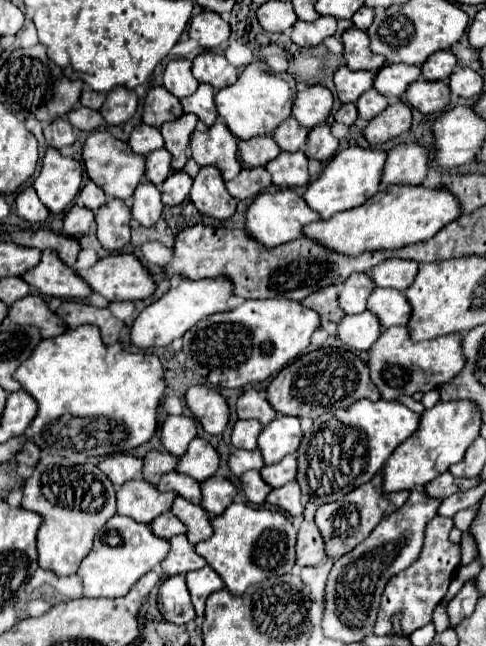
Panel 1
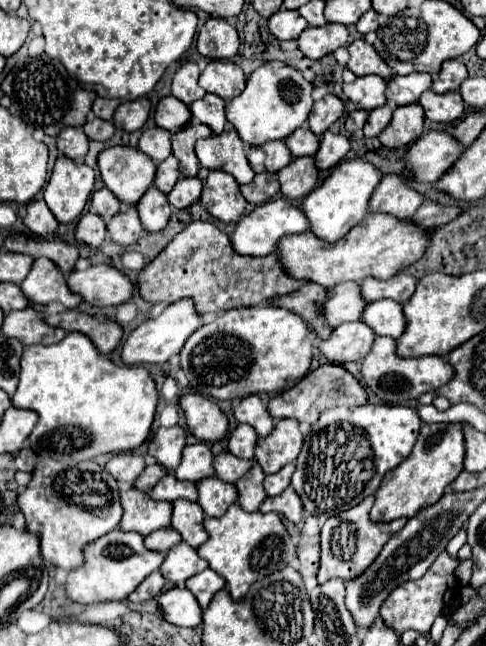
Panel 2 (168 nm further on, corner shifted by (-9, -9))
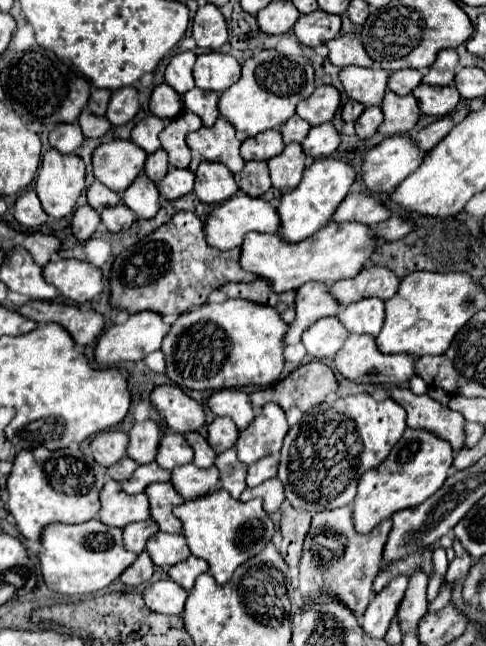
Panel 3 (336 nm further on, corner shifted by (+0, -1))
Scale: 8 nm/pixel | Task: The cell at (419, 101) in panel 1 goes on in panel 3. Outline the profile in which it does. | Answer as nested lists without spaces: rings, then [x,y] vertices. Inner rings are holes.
[[[420,83],[412,95],[418,101],[418,107],[422,113],[426,115],[438,115],[444,117],[448,113],[452,113],[460,101],[460,93],[456,87],[432,87],[432,85],[424,85]]]

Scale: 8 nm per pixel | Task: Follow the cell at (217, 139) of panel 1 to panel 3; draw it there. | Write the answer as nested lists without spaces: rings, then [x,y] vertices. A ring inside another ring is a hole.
[[[218,117],[214,127],[202,127],[188,133],[186,143],[206,161],[220,161],[228,165],[232,173],[240,173],[244,169],[244,159],[240,157],[240,139],[224,117]]]

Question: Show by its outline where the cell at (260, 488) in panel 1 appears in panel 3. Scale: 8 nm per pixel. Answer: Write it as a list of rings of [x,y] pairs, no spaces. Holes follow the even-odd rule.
[[[228,449],[218,455],[216,467],[220,471],[220,485],[234,497],[238,499],[240,493],[246,489],[246,473],[248,467],[238,461],[236,449]]]

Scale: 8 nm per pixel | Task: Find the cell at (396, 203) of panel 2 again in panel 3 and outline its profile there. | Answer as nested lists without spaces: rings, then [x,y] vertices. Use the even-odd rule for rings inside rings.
[[[362,191],[362,193],[350,193],[336,209],[332,221],[336,223],[360,221],[374,229],[380,221],[386,221],[388,217],[390,217],[390,211],[378,197],[368,195],[368,191]]]

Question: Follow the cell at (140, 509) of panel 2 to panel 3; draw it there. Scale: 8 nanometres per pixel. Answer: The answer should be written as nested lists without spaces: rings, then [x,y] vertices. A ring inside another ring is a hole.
[[[108,479],[100,493],[100,521],[110,527],[126,527],[126,523],[150,519],[148,495],[128,495],[120,483]]]

